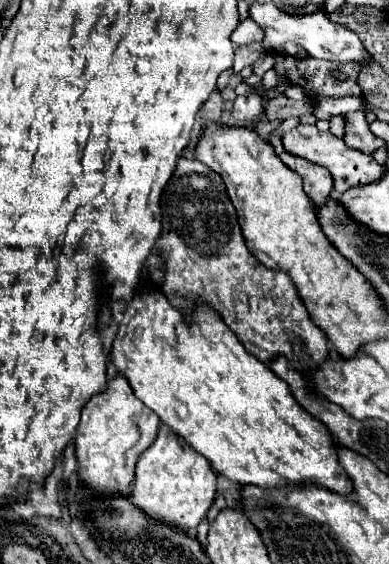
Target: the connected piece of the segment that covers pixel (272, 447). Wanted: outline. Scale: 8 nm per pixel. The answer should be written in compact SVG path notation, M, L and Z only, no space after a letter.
M148 290L148 292L140 292L136 296L138 300L134 300L134 310L128 310L128 330L118 330L116 340L112 344L112 352L110 352L110 360L112 364L118 368L118 372L122 376L128 378L134 394L138 400L142 400L152 412L156 412L160 416L160 422L166 424L170 430L174 430L174 434L182 436L196 452L200 452L210 464L212 468L226 476L228 480L240 484L240 486L262 486L262 488L284 488L288 484L316 484L316 486L324 486L336 494L350 494L354 490L350 476L340 468L338 462L338 452L336 452L336 440L330 434L330 430L326 430L326 426L322 422L318 422L314 416L310 416L290 394L288 384L284 380L280 380L266 364L262 364L258 358L254 358L250 352L246 352L246 348L238 342L236 334L228 330L228 326L222 322L222 318L218 318L218 314L214 314L214 310L206 308L206 306L198 306L198 310L194 312L192 324L186 324L182 314L168 302L168 298L160 292L160 290Z

